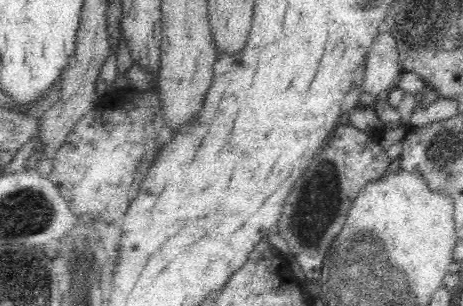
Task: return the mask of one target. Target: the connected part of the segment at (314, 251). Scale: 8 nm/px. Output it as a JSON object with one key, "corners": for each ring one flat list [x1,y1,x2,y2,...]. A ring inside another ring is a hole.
{"corners":[[343,121,336,125,327,143,310,159,310,167,292,186,277,223,278,233,288,243,289,255,302,268,306,282,320,277,324,255,346,223,357,193,368,182,380,178,390,162,374,135]]}

